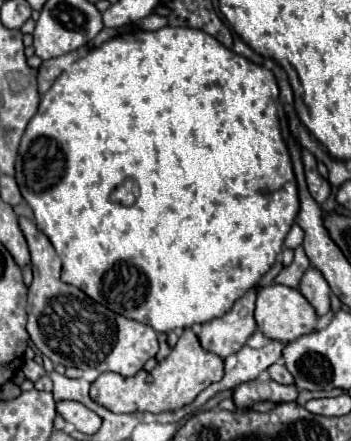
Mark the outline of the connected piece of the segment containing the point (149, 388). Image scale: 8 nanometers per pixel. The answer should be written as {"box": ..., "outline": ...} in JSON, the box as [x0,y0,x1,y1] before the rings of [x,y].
{"box":[91,329,223,413],"outline":[[[183,329],[177,345],[161,363],[155,365],[151,373],[139,371],[133,377],[123,377],[119,373],[101,373],[91,385],[91,399],[113,413],[135,413],[135,411],[163,413],[189,405],[203,389],[207,389],[207,385],[221,379],[223,379],[223,359],[215,353],[205,351],[191,329]]]}

